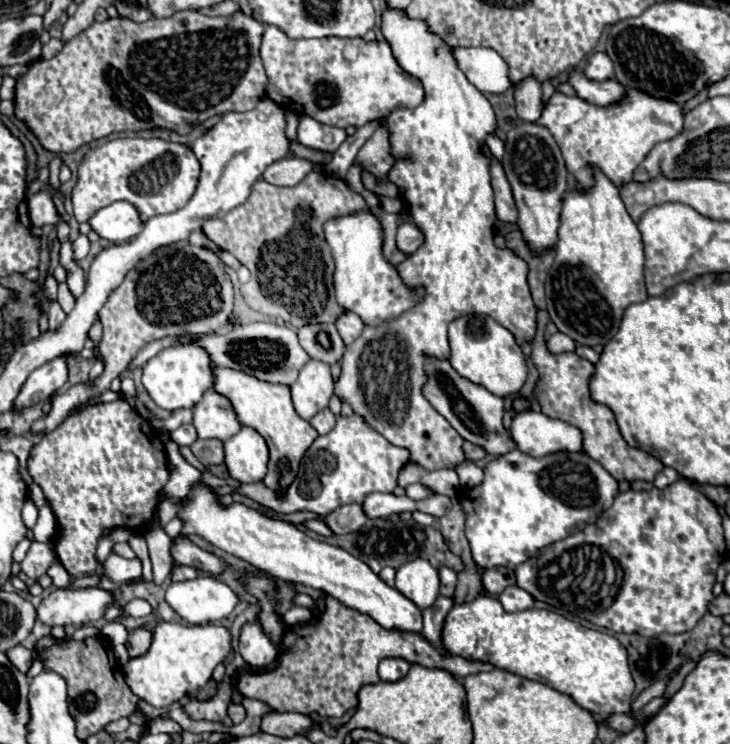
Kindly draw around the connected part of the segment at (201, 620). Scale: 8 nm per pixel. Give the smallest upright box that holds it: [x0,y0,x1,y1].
[166,575,238,625]

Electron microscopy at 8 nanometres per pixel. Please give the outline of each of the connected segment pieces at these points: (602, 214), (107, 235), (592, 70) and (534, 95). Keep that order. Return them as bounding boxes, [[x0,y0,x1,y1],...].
[[546,173,648,347],[88,201,144,245],[584,53,614,81],[516,79,542,123]]

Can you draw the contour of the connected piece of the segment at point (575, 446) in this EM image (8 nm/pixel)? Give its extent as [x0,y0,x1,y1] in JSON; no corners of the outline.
[510,409,580,457]

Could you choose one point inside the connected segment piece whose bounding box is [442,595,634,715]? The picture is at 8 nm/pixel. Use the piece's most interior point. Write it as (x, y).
(592, 667)

